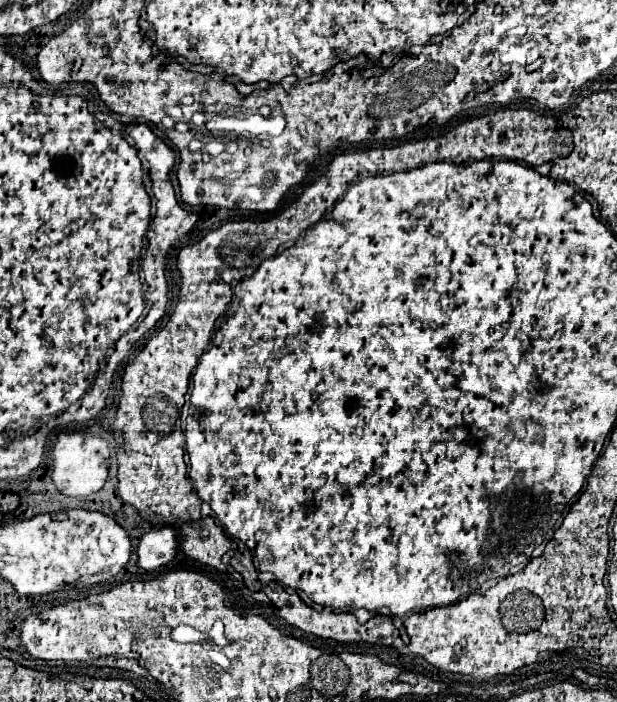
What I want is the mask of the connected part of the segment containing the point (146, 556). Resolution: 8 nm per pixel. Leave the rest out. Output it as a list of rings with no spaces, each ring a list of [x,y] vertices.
[[[170,526],[164,528],[154,528],[146,532],[136,548],[138,556],[138,566],[142,570],[156,570],[164,564],[168,564],[178,550],[178,538]]]

